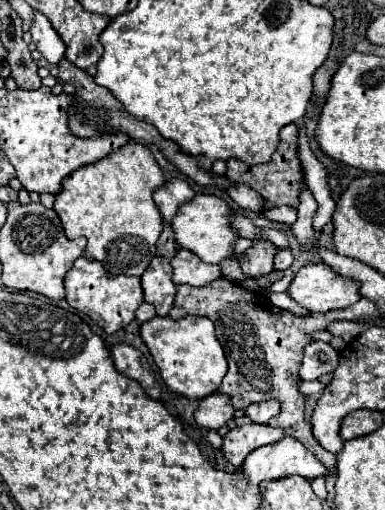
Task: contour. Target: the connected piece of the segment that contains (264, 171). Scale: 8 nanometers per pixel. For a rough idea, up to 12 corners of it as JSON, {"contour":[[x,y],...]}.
{"contour":[[298,127],[280,131],[272,161],[228,159],[230,181],[252,187],[264,207],[298,207],[304,187]]}

